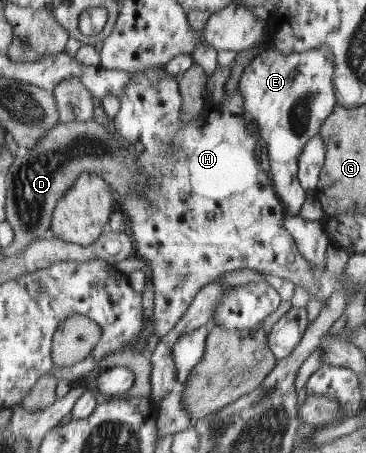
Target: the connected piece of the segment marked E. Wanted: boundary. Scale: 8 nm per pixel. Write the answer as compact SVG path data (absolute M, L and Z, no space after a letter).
M329 44L291 54L267 50L251 60L238 82L247 113L255 119L259 137L267 144L275 194L283 203L287 217L300 215L307 197L306 188L298 178L298 158L338 104L334 93L334 66L335 55Z

